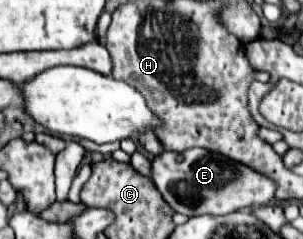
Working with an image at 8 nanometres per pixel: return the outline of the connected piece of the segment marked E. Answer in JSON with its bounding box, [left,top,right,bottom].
[151,148,275,214]

